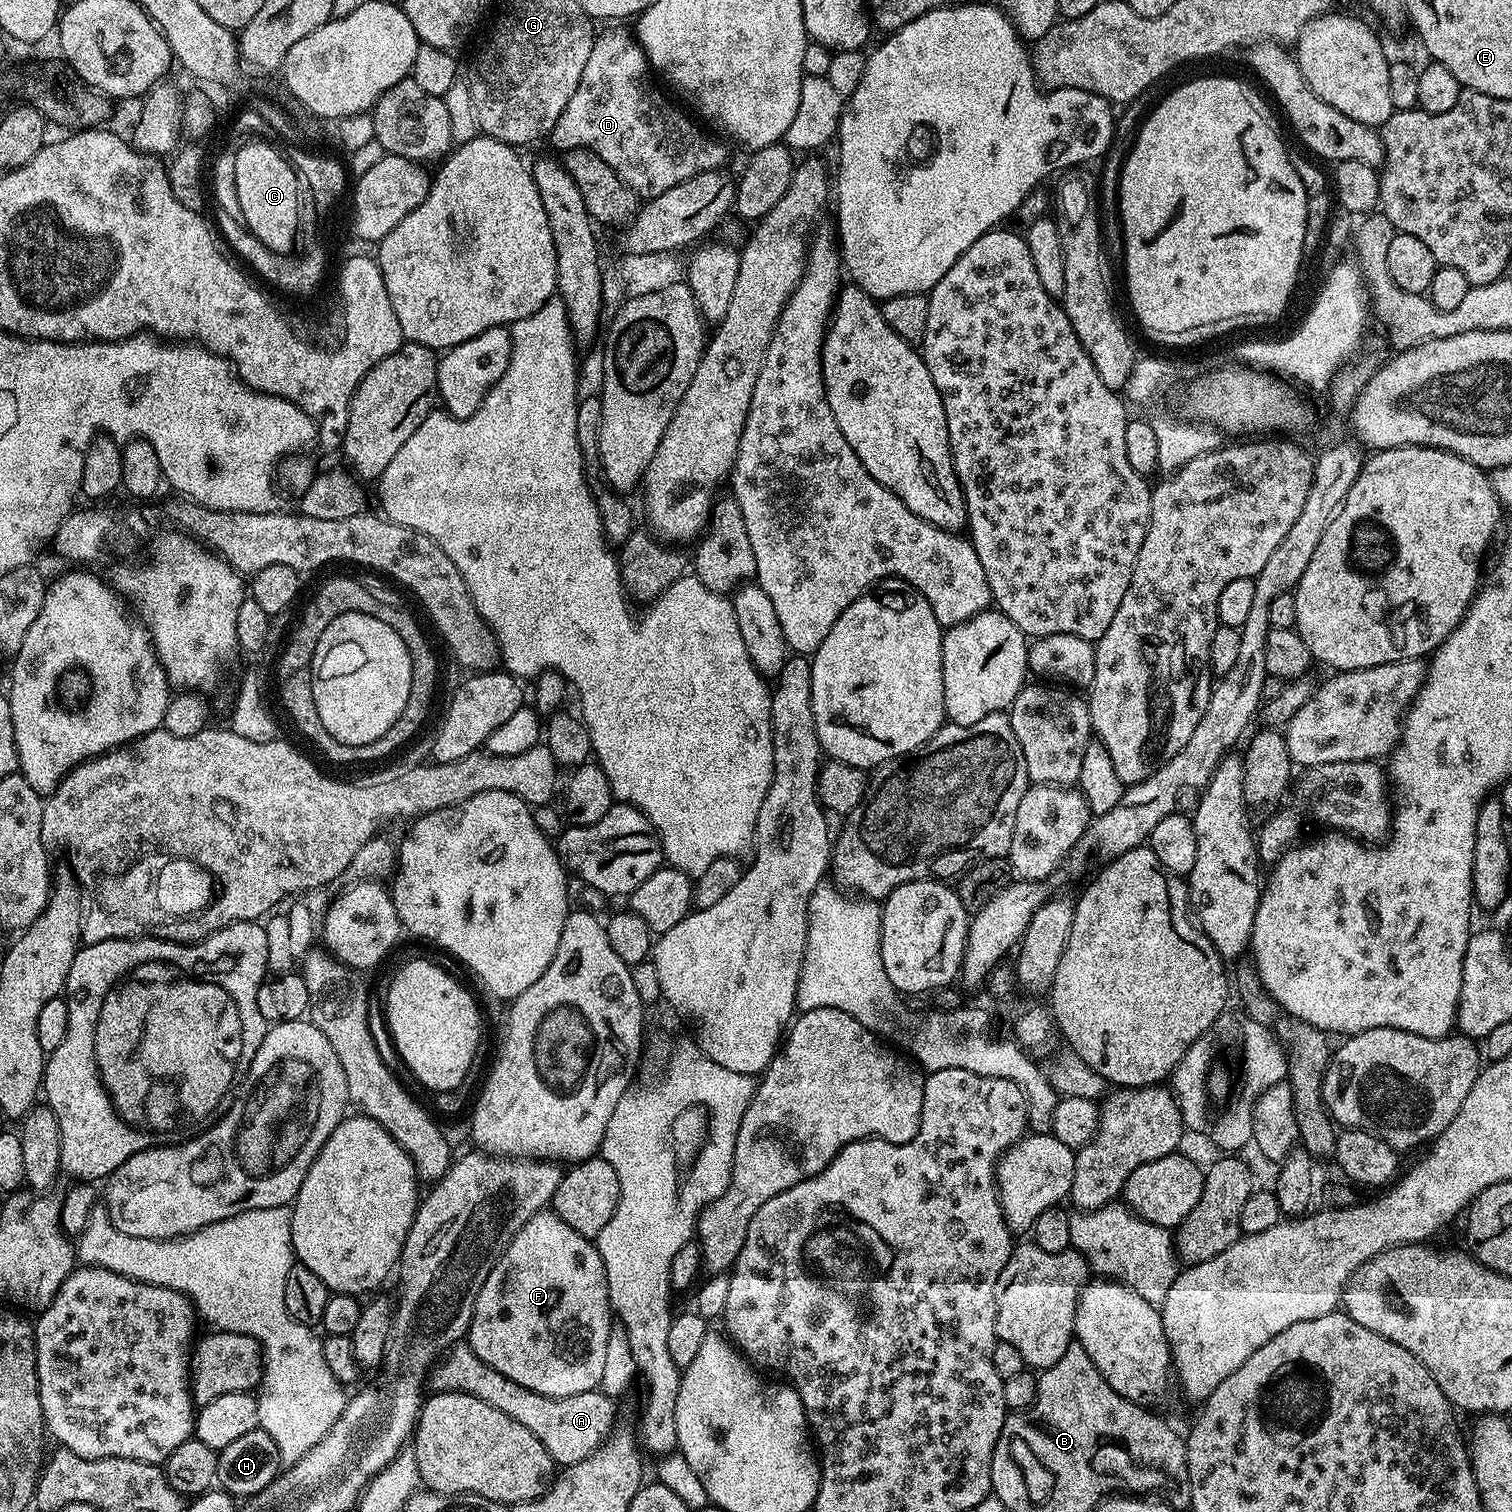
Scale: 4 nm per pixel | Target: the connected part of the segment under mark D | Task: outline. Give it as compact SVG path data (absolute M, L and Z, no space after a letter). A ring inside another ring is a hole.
M612 26L609 32L604 32L595 37L592 41L592 49L590 50L590 58L586 58L586 70L582 70L582 78L578 82L578 90L574 90L574 94L570 98L570 102L566 102L566 110L558 118L558 122L552 128L550 133L550 141L556 148L562 148L561 150L569 150L574 148L588 148L597 152L603 162L606 162L607 166L613 168L617 172L618 178L622 179L636 192L640 198L651 198L662 194L666 190L670 190L674 186L678 186L678 182L686 182L690 178L694 178L698 174L703 172L715 172L723 169L724 165L724 148L716 140L711 140L694 121L688 116L683 116L658 89L652 85L652 80L648 77L650 73L650 65L644 49L640 46L640 41L636 39L635 35L631 31L623 32L623 27Z

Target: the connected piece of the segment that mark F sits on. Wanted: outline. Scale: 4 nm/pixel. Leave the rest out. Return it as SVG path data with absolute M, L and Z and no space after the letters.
M545 1210L537 1212L534 1218L530 1218L530 1222L524 1224L524 1229L512 1239L511 1244L505 1248L503 1256L492 1268L488 1281L484 1283L478 1294L476 1312L472 1316L472 1325L468 1328L466 1343L474 1350L474 1354L478 1354L478 1358L482 1358L482 1362L494 1366L498 1374L506 1374L506 1378L518 1382L518 1386L526 1386L526 1390L534 1390L543 1396L566 1398L583 1392L595 1392L599 1389L600 1379L606 1370L606 1356L613 1327L614 1313L612 1304L608 1300L608 1274L604 1269L599 1247L589 1237L583 1236L578 1230L568 1226L557 1212Z

